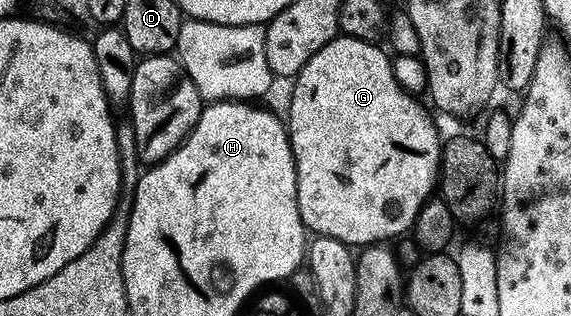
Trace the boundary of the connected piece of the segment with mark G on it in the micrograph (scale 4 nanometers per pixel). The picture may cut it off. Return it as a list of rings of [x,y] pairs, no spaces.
[[[336,35],[293,79],[295,85],[291,89],[291,106],[287,109],[285,124],[287,136],[291,139],[291,153],[295,157],[295,178],[297,179],[297,203],[299,214],[304,226],[312,234],[320,237],[332,237],[338,241],[344,241],[352,247],[366,247],[376,243],[390,242],[390,237],[402,238],[412,228],[421,211],[422,205],[436,192],[437,182],[440,180],[440,150],[441,138],[431,122],[431,117],[418,105],[416,98],[406,93],[397,83],[397,77],[393,75],[391,66],[392,58],[386,48],[378,49],[380,46],[373,41],[362,41],[352,37]]]

